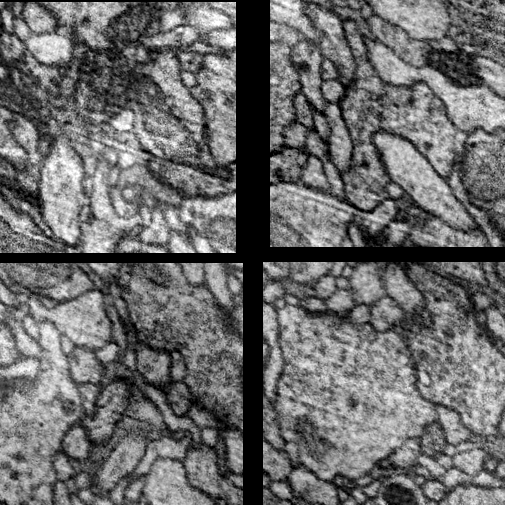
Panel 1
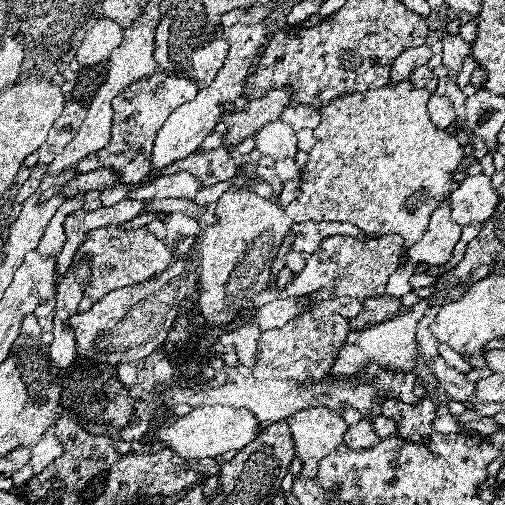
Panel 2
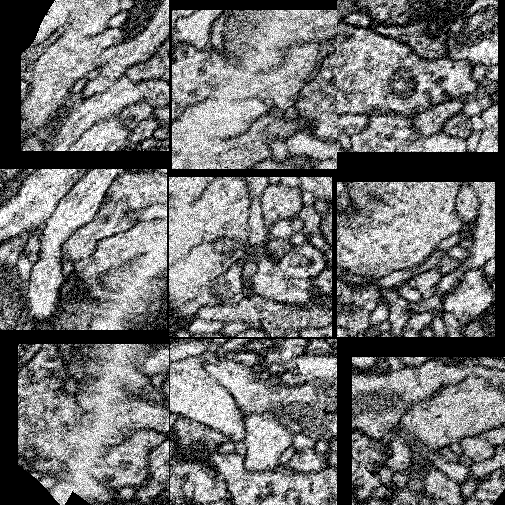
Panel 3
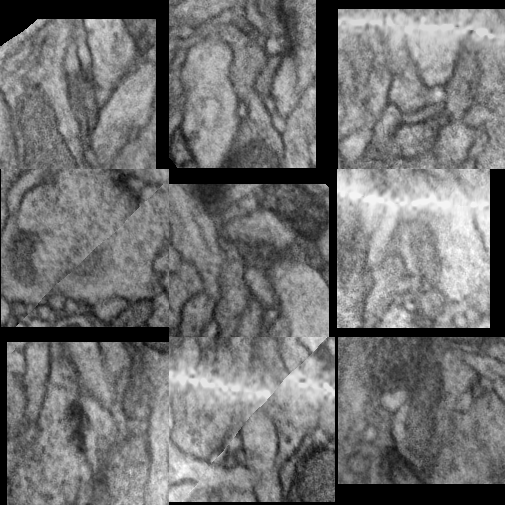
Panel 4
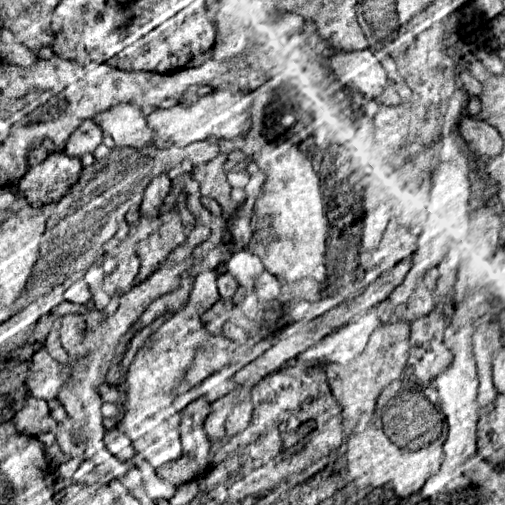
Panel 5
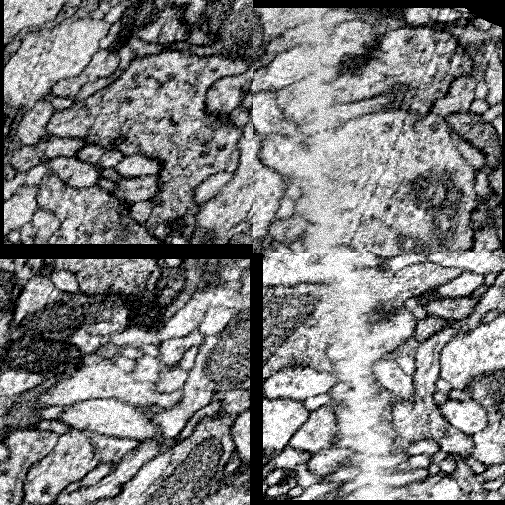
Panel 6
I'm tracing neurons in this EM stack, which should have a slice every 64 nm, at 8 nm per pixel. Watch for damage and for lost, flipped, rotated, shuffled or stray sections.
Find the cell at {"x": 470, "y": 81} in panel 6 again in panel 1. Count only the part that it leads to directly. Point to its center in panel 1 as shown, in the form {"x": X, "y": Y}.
{"x": 454, "y": 433}

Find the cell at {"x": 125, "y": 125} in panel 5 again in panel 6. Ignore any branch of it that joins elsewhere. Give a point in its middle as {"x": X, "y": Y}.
{"x": 271, "y": 425}

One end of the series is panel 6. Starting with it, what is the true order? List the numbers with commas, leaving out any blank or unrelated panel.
6, 4, 1, 2, 3, 5

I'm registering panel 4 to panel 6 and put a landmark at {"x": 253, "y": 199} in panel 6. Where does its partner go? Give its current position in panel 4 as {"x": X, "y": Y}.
{"x": 472, "y": 285}

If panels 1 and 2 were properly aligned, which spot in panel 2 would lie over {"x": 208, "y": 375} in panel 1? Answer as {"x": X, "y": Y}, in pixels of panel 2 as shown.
{"x": 353, "y": 277}

